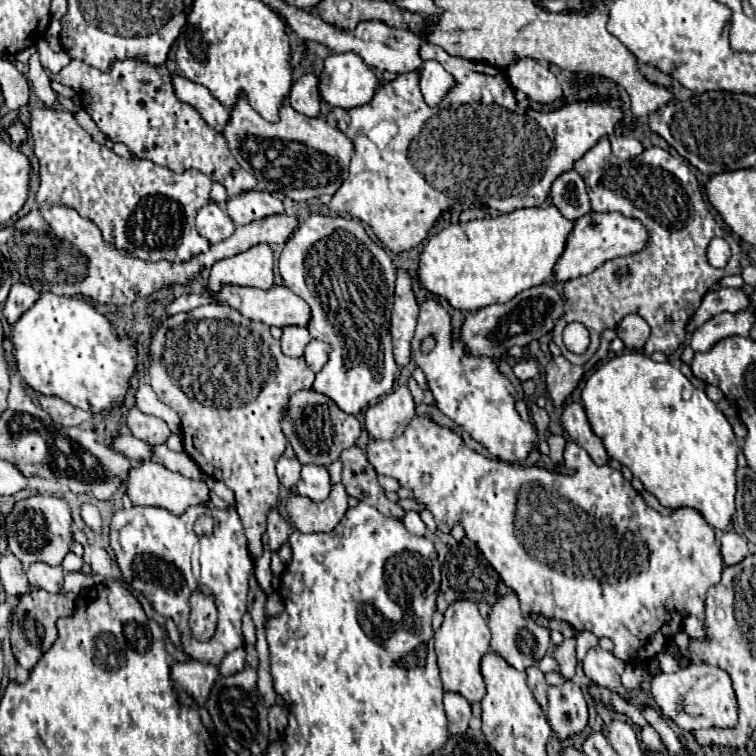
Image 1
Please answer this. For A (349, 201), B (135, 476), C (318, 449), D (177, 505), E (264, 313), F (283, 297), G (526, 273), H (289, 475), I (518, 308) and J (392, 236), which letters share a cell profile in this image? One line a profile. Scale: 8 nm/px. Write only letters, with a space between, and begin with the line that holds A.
A J
B D
C
E F
G
H
I

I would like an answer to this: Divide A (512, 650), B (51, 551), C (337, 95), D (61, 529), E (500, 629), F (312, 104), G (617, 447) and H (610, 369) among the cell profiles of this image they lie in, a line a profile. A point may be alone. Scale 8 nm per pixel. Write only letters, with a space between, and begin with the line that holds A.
A E
B D
C
F
G H

